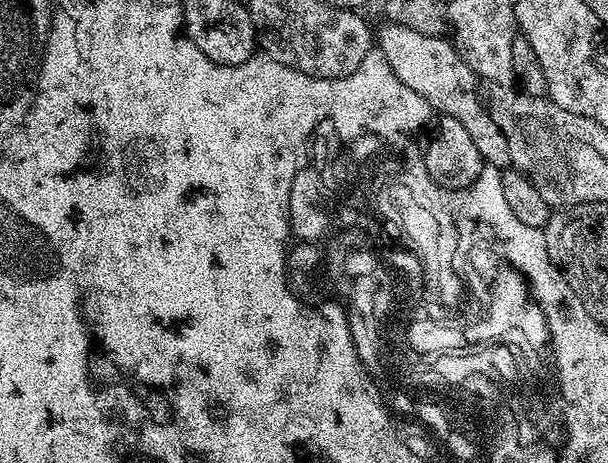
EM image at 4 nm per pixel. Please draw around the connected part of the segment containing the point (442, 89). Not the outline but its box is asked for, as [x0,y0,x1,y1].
[377,22,511,169]

